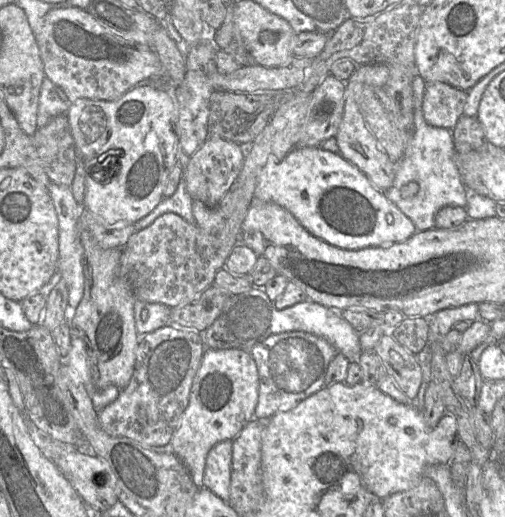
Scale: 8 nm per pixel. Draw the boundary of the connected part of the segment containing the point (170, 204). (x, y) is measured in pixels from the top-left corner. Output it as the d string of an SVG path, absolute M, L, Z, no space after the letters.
M183 174L175 193L168 198L163 198L156 208L148 215L134 223L137 232L150 226L158 217L165 213L175 213L188 223L195 224L192 214L193 199L186 189Z

